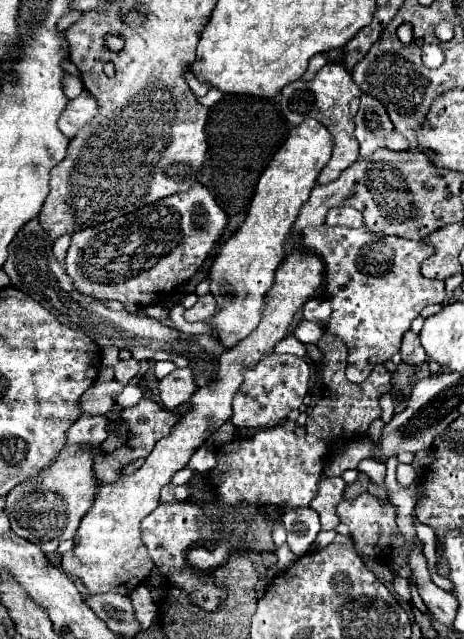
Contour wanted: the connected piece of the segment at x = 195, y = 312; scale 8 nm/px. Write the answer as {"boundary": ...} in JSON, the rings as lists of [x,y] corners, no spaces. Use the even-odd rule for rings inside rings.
{"boundary":[[[206,294],[202,298],[198,298],[198,302],[186,310],[186,320],[188,322],[208,322],[214,314],[218,312],[218,306],[216,306],[216,298],[212,294]]]}

